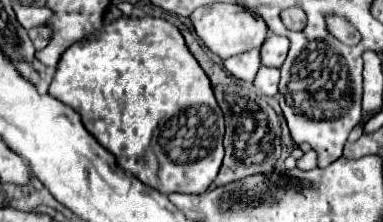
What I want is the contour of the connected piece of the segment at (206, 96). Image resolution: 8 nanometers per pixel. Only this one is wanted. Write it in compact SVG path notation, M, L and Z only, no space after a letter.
M121 16L115 22L103 26L93 36L85 38L85 42L75 42L63 52L63 58L57 64L57 72L49 86L49 94L73 106L73 110L81 114L83 124L95 136L95 140L117 158L117 164L150 188L167 195L175 192L203 194L219 172L223 160L221 142L225 132L221 108L213 96L213 88L207 74L187 50L177 26L167 20L153 16Z

